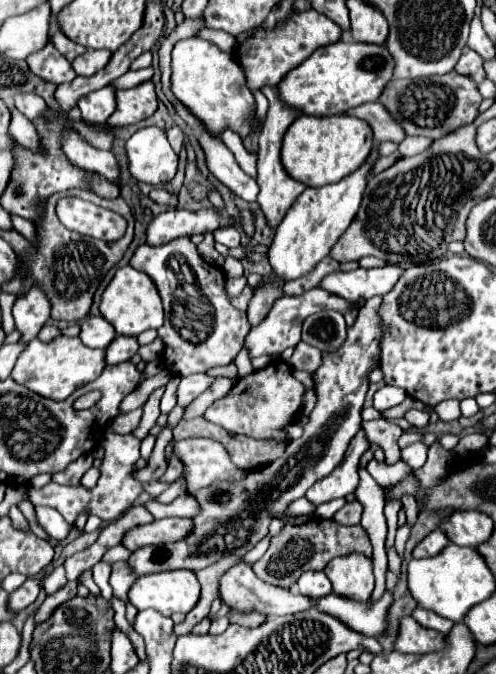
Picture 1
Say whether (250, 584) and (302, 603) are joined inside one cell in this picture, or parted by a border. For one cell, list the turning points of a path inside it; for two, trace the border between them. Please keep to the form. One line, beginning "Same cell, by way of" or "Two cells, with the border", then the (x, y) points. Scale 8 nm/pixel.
Same cell, by way of (276, 600)

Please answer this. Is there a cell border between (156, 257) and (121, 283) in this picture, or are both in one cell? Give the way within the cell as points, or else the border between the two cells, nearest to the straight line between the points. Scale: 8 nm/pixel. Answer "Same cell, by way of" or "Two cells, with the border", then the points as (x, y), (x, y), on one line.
Two cells, with the border (129, 265), (140, 272), (145, 272), (158, 287), (158, 292), (163, 302), (164, 321), (162, 326), (157, 329)

